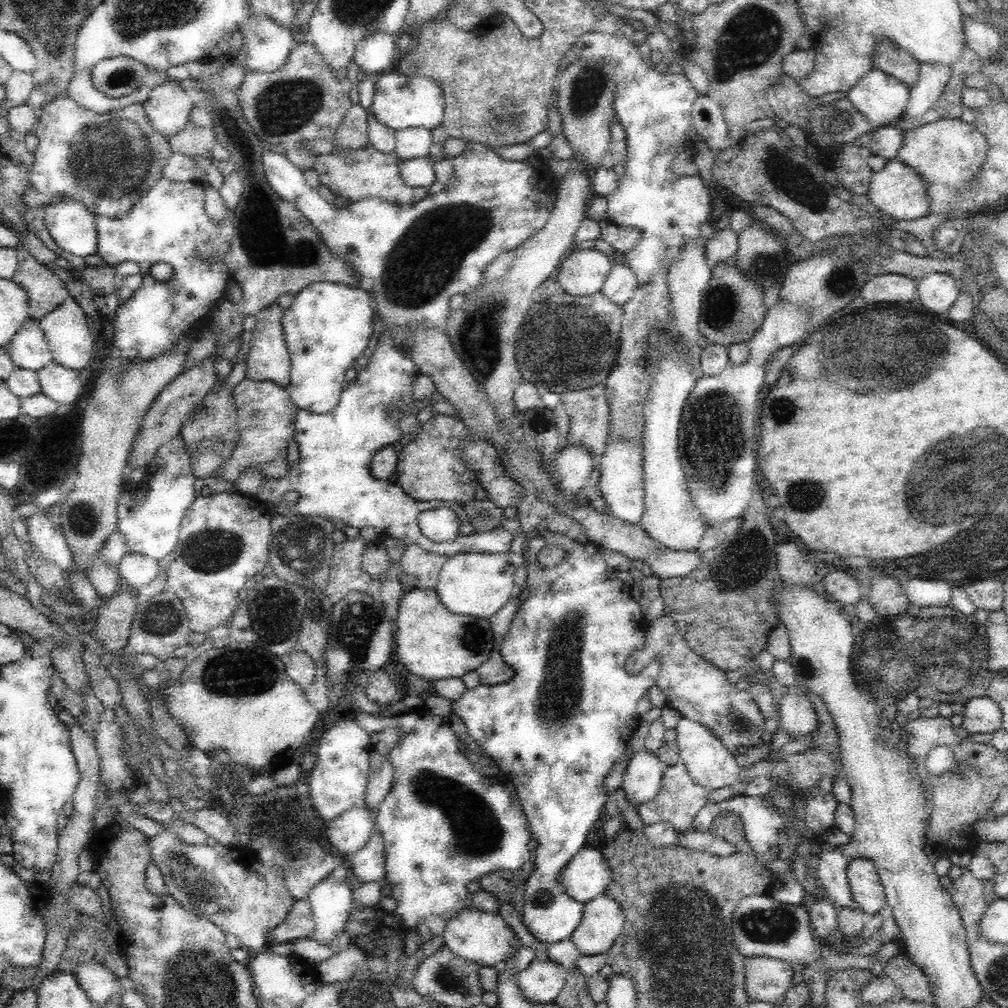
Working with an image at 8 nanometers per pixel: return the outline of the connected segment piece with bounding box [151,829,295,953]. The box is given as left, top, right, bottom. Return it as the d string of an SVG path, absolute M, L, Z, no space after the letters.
M170 829L169 831L165 830L151 838L151 862L161 870L161 874L165 879L165 884L168 888L168 894L176 899L176 902L179 902L185 909L195 912L198 916L205 917L210 922L213 922L218 928L220 928L220 931L224 932L226 935L233 934L241 941L241 945L244 949L250 950L253 953L268 948L269 934L274 931L274 928L276 928L284 918L286 918L288 911L292 908L295 901L286 886L286 881L284 880L281 868L260 864L257 854L249 846L237 847L236 845L224 845L217 841L211 841L208 844L200 845L188 844L182 841L182 839L174 833L174 829Z

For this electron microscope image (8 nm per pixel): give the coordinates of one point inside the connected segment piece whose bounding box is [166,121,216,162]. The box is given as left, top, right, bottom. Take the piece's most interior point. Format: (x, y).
(193, 140)

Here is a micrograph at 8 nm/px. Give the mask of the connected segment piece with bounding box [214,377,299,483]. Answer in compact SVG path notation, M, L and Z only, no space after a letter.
M248 377L243 378L232 388L233 406L237 410L238 432L234 454L226 464L214 472L214 477L234 483L243 471L256 467L262 471L267 462L275 458L286 457L288 442L295 429L295 416L298 407L292 402L285 387L278 386L272 381L255 381Z

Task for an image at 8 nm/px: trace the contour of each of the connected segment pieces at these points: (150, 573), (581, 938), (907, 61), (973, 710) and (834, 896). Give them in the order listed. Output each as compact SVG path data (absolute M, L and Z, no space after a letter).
M137 552L125 554L117 564L119 575L134 590L154 580L160 568L158 560Z
M600 894L583 904L582 916L570 938L581 955L607 953L623 932L625 912L611 896Z
M882 40L876 46L872 66L890 76L896 77L911 88L918 80L920 62L901 50L889 40Z
M971 698L964 704L962 728L966 728L970 737L986 739L986 737L1001 728L1003 712L999 704L988 698Z
M838 848L824 849L818 856L816 879L822 893L836 907L856 907L846 874L848 860Z

